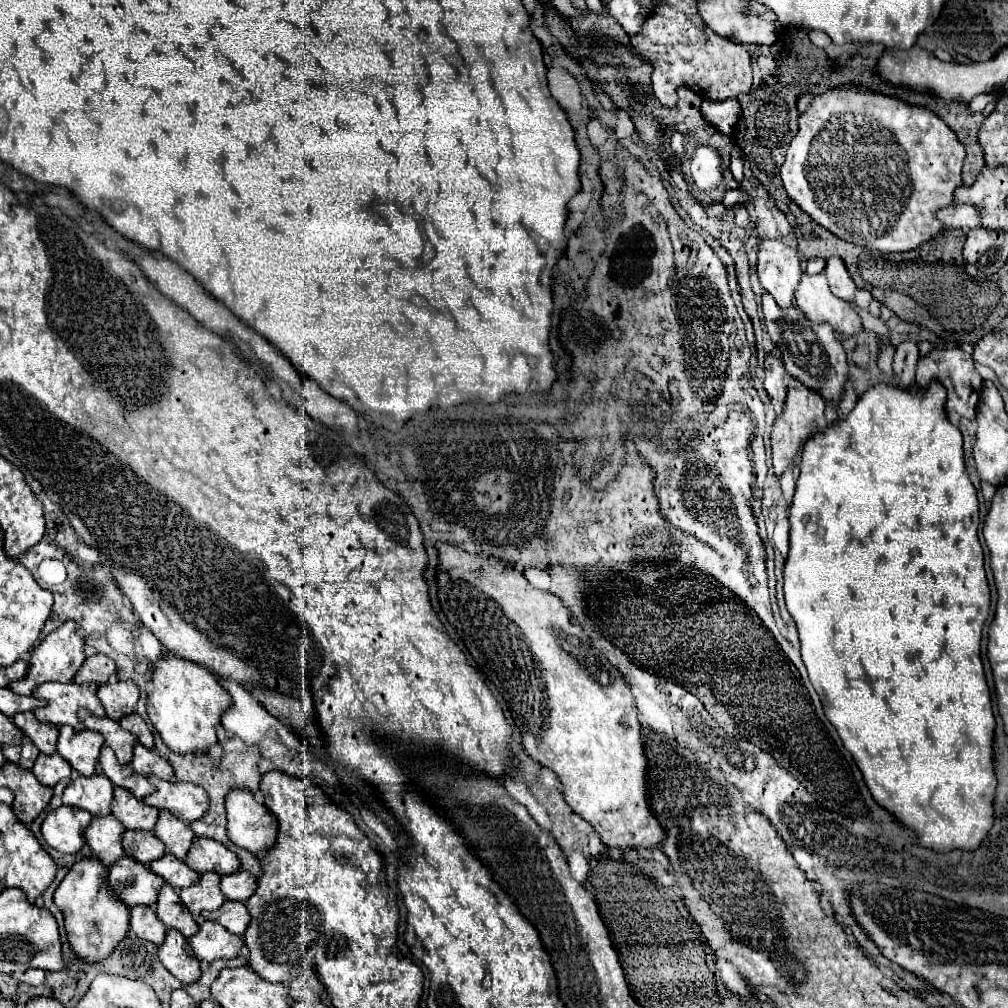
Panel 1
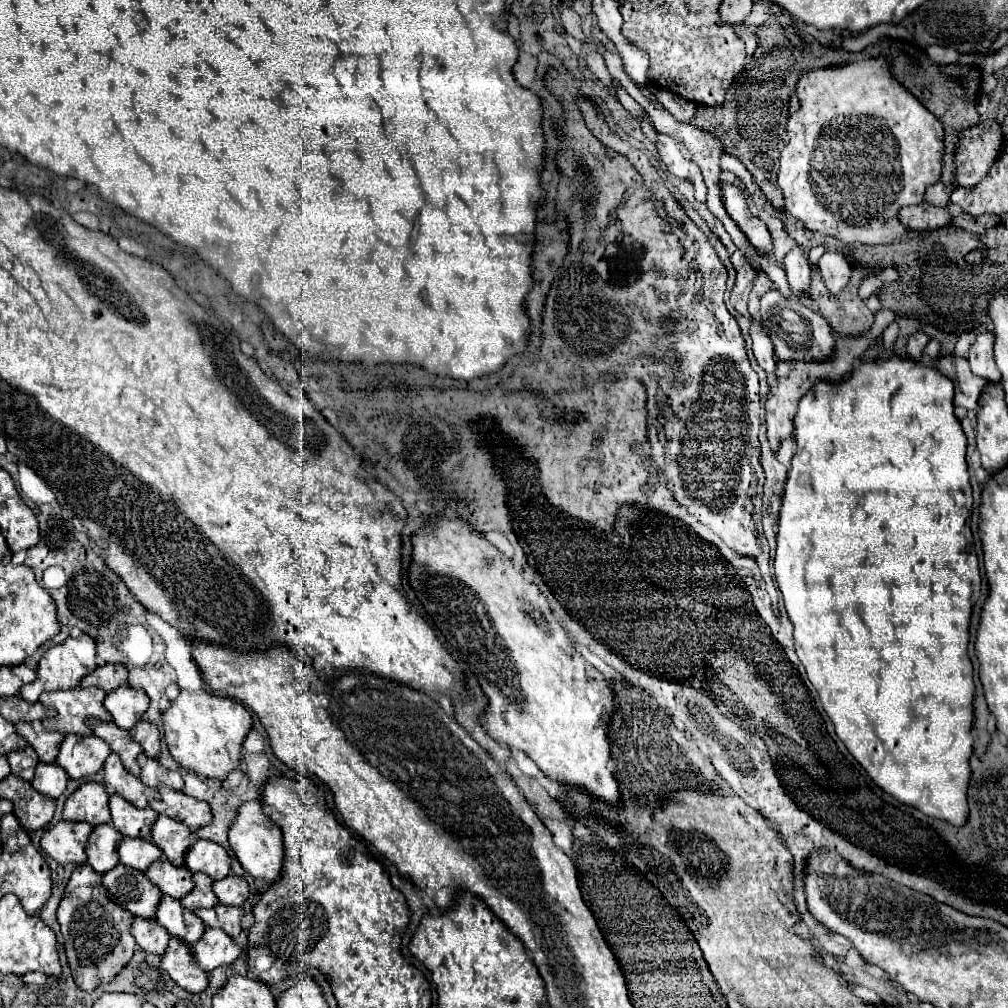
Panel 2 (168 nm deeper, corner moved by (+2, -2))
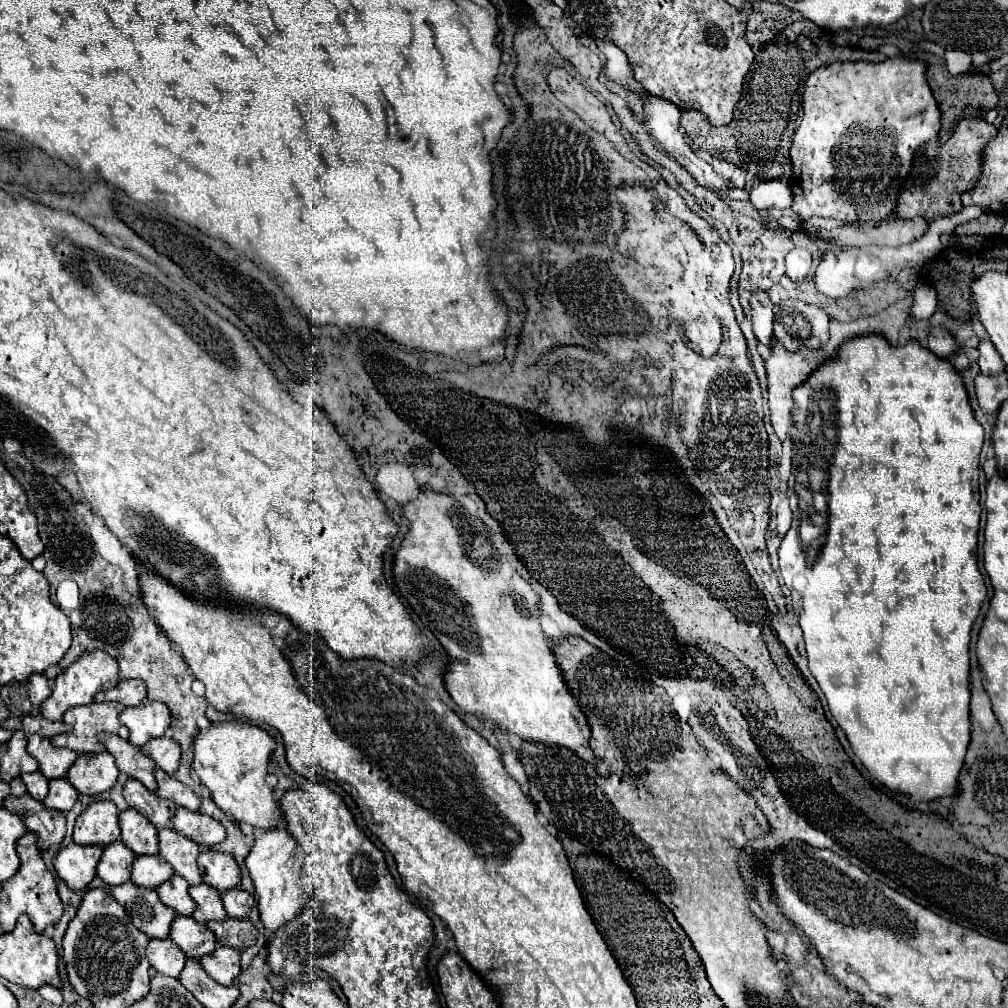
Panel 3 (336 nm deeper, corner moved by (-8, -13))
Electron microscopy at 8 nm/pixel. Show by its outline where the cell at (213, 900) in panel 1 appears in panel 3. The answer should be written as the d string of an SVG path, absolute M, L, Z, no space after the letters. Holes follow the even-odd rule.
M201 883L201 885L191 885L189 887L189 895L193 897L193 901L197 903L197 909L193 913L193 919L199 923L207 923L211 919L215 921L223 921L227 917L223 903L221 903L221 895L219 891L215 891L213 887Z

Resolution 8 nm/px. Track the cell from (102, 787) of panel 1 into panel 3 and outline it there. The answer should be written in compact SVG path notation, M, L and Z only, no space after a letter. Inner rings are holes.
M111 801L91 803L75 821L73 841L77 845L109 845L119 839L117 807Z

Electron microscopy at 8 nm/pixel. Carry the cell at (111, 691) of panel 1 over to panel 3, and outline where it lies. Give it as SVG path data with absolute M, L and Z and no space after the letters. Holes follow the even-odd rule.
M149 703L139 707L125 707L121 723L129 729L129 741L135 747L143 747L149 739L163 737L171 727L171 711L163 703Z

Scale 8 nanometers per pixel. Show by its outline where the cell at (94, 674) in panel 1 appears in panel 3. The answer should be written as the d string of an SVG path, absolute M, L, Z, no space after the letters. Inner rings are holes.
M133 679L133 681L121 681L117 687L109 689L109 691L101 691L95 695L95 701L119 701L127 707L135 707L135 705L141 705L143 699L147 697L147 689L145 685L141 683L141 689L139 689L139 679Z

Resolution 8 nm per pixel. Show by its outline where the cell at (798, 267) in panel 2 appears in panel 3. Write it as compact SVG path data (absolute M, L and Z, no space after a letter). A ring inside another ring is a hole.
M803 247L791 249L785 261L787 261L787 277L793 281L799 277L805 277L811 269L811 253L809 249L803 249Z

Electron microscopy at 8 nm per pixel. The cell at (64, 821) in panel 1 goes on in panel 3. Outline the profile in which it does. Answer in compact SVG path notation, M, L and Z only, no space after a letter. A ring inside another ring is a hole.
M77 843L61 849L53 861L57 875L73 891L85 891L95 877L95 867L101 859L101 847L81 847Z

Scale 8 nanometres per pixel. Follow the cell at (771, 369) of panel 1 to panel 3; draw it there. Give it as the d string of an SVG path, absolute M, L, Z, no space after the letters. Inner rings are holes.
M753 291L751 293L751 317L753 317L753 331L761 345L769 347L773 335L773 303L767 291Z

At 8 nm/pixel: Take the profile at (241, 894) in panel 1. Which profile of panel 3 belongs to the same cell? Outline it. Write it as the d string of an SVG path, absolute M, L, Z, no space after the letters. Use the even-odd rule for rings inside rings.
M235 887L235 889L229 889L229 891L221 893L221 899L223 899L227 915L229 917L239 917L239 919L247 917L249 911L251 911L251 907L255 905L253 895L249 895L241 887Z

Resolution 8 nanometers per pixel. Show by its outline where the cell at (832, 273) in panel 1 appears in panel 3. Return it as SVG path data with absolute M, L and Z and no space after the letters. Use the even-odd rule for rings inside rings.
M963 207L961 213L957 215L949 215L949 217L939 217L935 219L927 233L909 243L909 245L901 245L901 247L877 247L877 245L867 245L867 247L851 247L851 249L843 249L839 253L835 251L829 251L821 257L819 265L817 265L817 271L815 271L815 287L827 295L827 297L847 297L853 289L863 289L863 287L869 287L881 279L885 279L887 275L895 275L899 273L901 269L911 269L911 267L921 267L925 261L933 259L941 249L941 241L939 241L939 235L945 233L945 231L953 231L957 225L965 223L965 221L971 221L971 219L977 219L979 215L983 215L985 209L983 207Z

